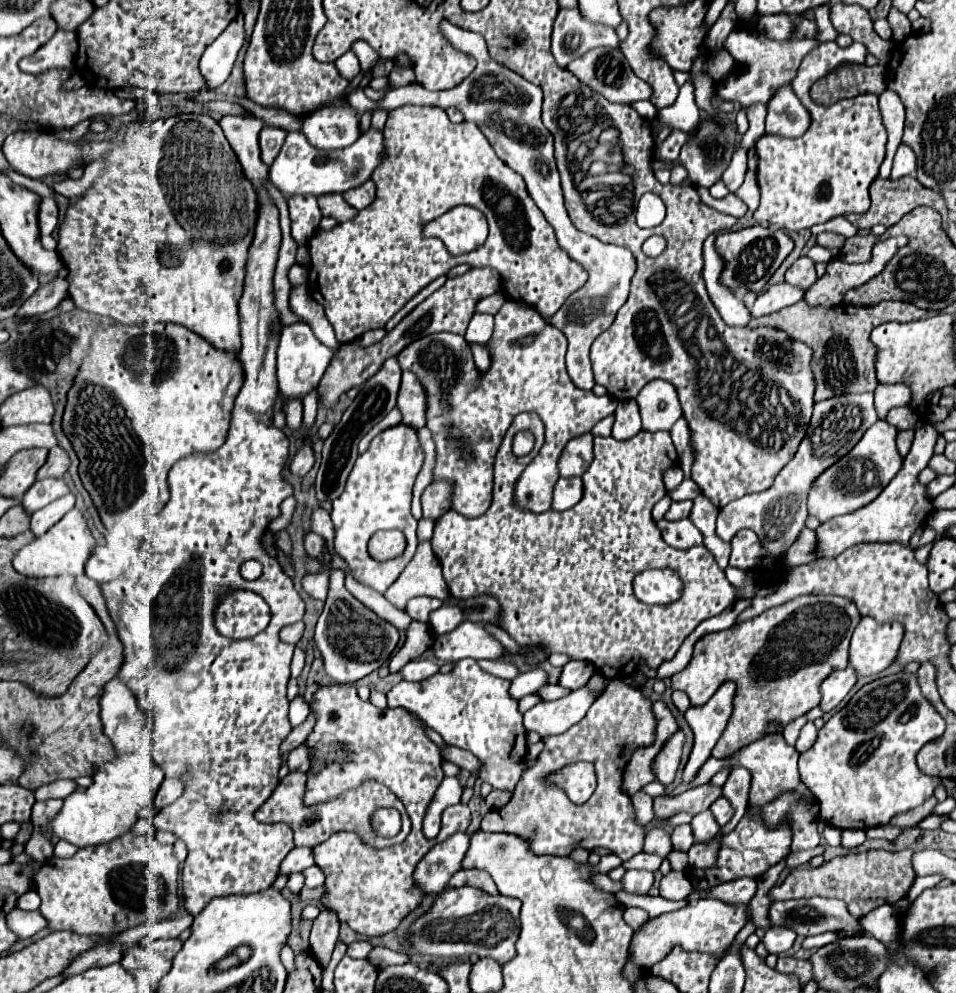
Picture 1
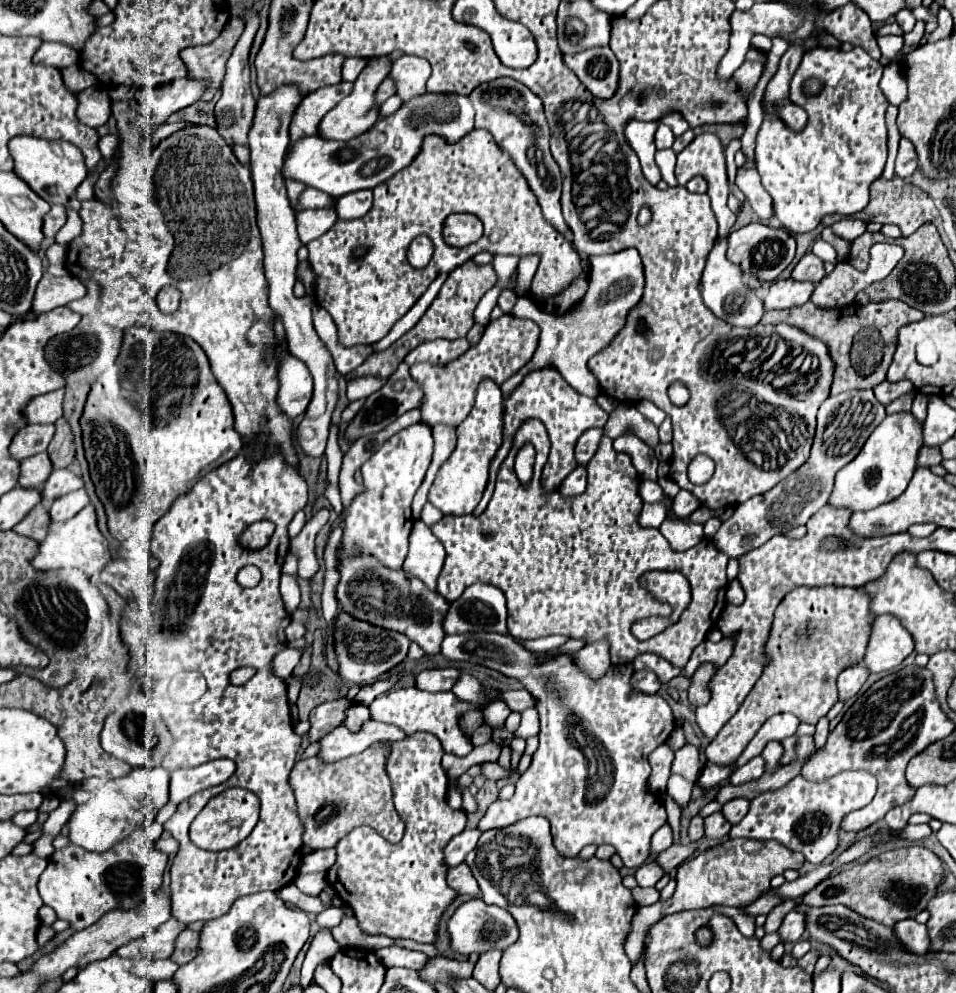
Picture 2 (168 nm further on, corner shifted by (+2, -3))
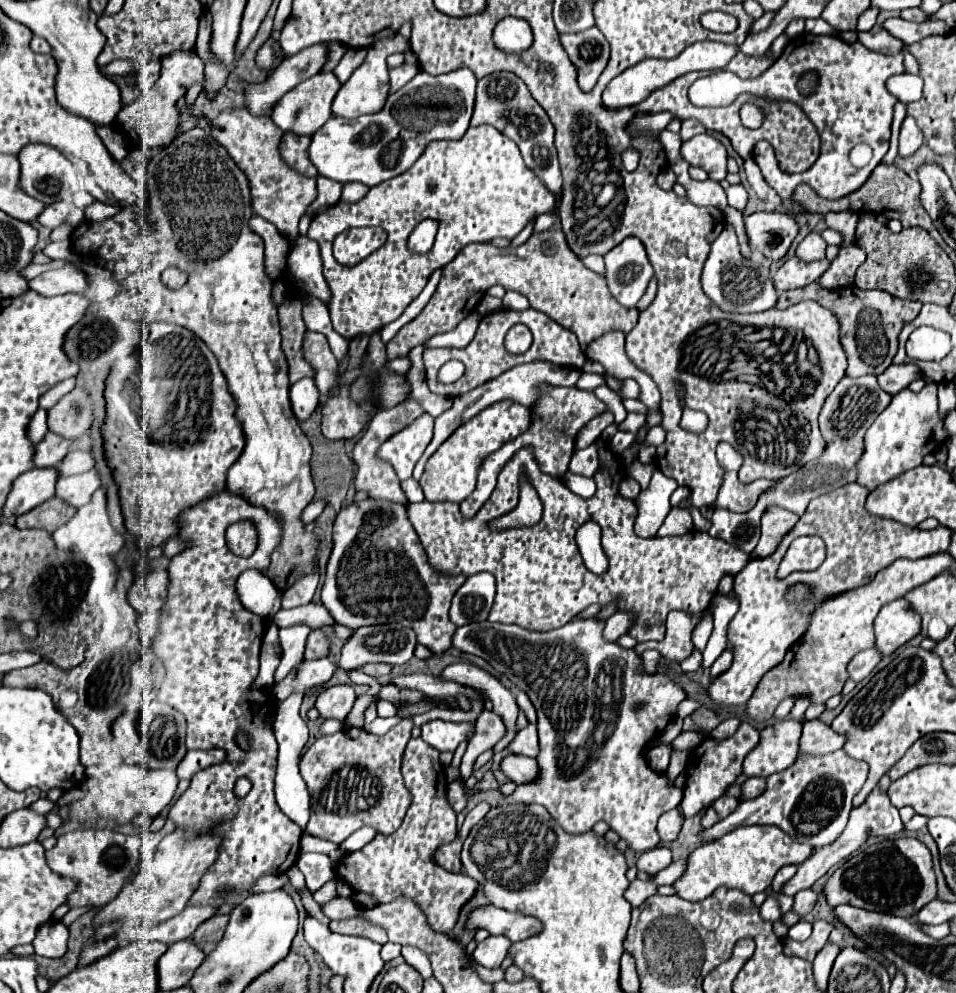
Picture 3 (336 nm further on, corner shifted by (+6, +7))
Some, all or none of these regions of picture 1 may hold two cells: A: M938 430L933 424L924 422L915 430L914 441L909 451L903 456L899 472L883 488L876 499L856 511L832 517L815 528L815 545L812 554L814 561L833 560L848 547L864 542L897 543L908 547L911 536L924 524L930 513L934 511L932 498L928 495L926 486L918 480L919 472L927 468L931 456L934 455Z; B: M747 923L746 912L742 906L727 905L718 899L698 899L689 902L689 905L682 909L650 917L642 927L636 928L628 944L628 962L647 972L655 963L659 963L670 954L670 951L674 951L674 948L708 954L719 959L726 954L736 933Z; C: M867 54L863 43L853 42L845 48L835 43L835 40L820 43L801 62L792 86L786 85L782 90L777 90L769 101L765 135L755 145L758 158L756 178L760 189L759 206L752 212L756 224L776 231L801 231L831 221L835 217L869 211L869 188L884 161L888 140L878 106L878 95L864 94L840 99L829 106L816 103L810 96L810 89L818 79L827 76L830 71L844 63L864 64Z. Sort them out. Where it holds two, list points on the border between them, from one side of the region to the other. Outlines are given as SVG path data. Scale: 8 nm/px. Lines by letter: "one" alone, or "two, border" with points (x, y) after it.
A: one
B: one
C: two, border (792, 86), (792, 91), (809, 113), (809, 125), (797, 137), (765, 134)

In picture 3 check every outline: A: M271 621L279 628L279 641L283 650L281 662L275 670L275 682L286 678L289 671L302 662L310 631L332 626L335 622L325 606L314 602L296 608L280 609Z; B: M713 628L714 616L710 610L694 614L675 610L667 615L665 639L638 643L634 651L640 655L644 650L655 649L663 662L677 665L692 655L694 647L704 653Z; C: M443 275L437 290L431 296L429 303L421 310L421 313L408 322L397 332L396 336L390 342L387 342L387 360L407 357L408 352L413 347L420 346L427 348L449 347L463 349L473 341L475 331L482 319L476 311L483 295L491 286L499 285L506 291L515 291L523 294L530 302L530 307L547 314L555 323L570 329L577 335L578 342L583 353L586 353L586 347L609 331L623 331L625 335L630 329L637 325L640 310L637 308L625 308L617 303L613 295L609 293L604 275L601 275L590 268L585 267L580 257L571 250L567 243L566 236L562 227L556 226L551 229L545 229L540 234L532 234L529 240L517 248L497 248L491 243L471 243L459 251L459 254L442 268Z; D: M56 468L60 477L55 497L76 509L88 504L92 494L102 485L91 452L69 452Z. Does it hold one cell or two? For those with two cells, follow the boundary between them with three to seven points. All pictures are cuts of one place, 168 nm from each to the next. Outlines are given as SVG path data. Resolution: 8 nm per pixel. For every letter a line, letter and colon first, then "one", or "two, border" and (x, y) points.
A: two, border (279, 628), (281, 626), (305, 624), (311, 629)
B: two, border (702, 613), (691, 632), (691, 641), (694, 646)
C: two, border (475, 311), (469, 313), (453, 329), (431, 335), (421, 344)
D: two, border (93, 469), (76, 473), (60, 477)

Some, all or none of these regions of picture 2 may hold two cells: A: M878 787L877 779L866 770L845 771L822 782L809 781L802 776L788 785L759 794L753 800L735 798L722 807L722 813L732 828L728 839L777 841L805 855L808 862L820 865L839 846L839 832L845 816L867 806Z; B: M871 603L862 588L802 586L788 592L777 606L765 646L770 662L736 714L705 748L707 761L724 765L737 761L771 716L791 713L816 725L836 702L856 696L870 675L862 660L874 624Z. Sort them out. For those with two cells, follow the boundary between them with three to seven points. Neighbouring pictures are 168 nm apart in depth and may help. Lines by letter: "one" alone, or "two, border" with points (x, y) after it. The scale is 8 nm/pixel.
A: two, border (750, 800), (746, 813), (732, 825)
B: two, border (861, 661), (850, 665), (837, 677), (836, 687), (839, 699)

